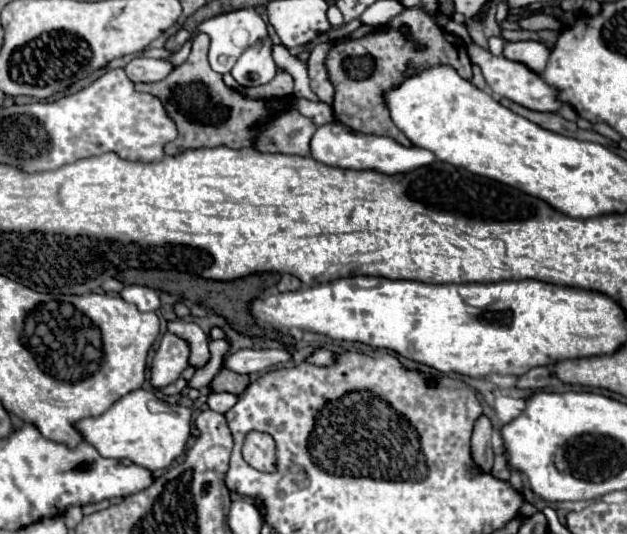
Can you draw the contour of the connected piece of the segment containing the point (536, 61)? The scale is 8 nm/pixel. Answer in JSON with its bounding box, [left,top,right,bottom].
[503,41,549,73]

